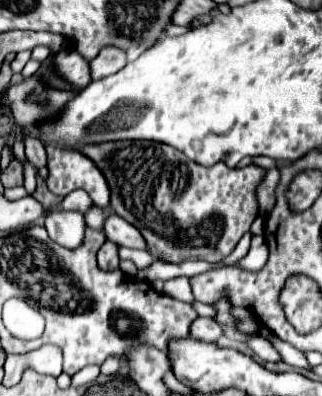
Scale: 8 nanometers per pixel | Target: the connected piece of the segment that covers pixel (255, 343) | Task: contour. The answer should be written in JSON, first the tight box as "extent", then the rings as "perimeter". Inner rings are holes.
{"extent":[246,337,282,363],"perimeter":[[[246,337],[246,343],[250,345],[250,349],[252,349],[260,359],[272,361],[272,363],[282,361],[280,353],[278,353],[266,339],[262,339],[262,337]]]}

